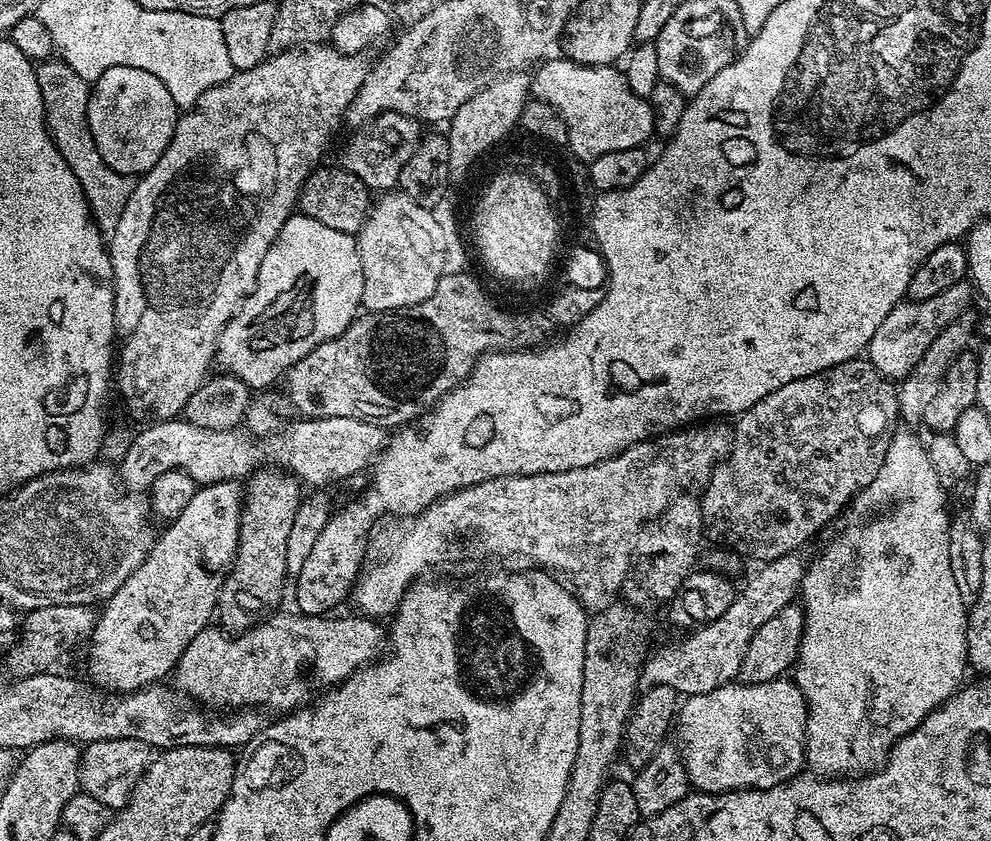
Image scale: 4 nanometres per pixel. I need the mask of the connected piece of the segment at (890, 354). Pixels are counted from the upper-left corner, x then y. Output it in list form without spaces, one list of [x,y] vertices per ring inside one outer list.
[[[961,282],[950,286],[950,290],[942,290],[942,294],[934,294],[934,298],[926,298],[925,300],[905,299],[896,304],[894,310],[890,310],[890,314],[886,314],[886,318],[882,318],[882,326],[878,326],[878,330],[874,330],[874,338],[870,338],[866,349],[866,359],[889,380],[893,382],[902,381],[914,370],[915,364],[923,358],[934,338],[938,334],[942,334],[943,328],[954,322],[964,312],[969,311],[970,304],[968,303],[971,302],[972,296],[974,297],[973,285],[968,282]]]

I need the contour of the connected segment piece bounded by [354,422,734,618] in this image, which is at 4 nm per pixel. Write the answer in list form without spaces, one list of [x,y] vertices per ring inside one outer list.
[[[700,422],[695,426],[682,428],[674,432],[664,433],[662,438],[643,440],[641,444],[630,446],[622,454],[610,458],[606,462],[598,462],[594,466],[582,466],[578,470],[566,470],[565,472],[547,472],[546,474],[534,474],[533,476],[503,476],[487,480],[481,484],[475,484],[469,488],[460,488],[456,492],[451,492],[448,496],[443,496],[435,504],[422,510],[417,516],[411,517],[407,521],[405,528],[396,528],[384,540],[384,545],[380,548],[380,553],[376,557],[369,559],[365,563],[360,579],[357,580],[354,589],[354,601],[361,613],[369,618],[391,617],[395,613],[396,607],[402,602],[402,598],[407,594],[413,583],[421,579],[420,576],[431,564],[452,564],[455,560],[472,560],[477,556],[484,560],[487,556],[517,556],[520,560],[525,560],[525,565],[535,566],[549,574],[555,574],[562,578],[563,583],[574,593],[577,600],[584,605],[589,613],[601,612],[604,608],[609,608],[611,604],[621,595],[624,580],[628,577],[628,569],[632,567],[632,557],[636,550],[636,537],[640,535],[645,524],[650,520],[662,515],[677,496],[687,493],[692,483],[697,486],[703,485],[720,461],[727,458],[732,451],[733,429],[728,428],[724,422]]]

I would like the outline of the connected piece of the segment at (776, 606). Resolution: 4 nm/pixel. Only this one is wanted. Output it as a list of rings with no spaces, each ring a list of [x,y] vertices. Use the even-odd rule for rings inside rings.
[[[793,554],[761,563],[757,567],[760,569],[749,578],[748,585],[737,591],[734,602],[723,612],[722,618],[701,624],[699,628],[689,631],[685,640],[680,640],[661,652],[653,651],[645,659],[640,669],[641,685],[644,688],[670,686],[670,690],[687,698],[733,683],[739,677],[750,638],[754,638],[754,634],[758,634],[758,630],[766,626],[770,618],[777,616],[787,604],[797,599],[806,571],[806,560],[802,557],[803,555]]]

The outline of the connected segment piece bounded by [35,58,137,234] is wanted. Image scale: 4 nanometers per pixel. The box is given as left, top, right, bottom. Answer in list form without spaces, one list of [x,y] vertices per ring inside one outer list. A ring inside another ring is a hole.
[[[50,58],[36,67],[39,89],[42,90],[42,98],[48,102],[50,108],[50,122],[56,132],[56,138],[74,166],[76,175],[80,176],[79,185],[82,186],[84,197],[87,198],[88,208],[92,212],[93,220],[99,226],[101,232],[110,234],[118,224],[122,216],[122,210],[126,208],[134,189],[135,177],[118,174],[112,167],[107,166],[98,149],[94,149],[90,133],[83,122],[84,89],[89,83],[67,63],[59,58]]]

